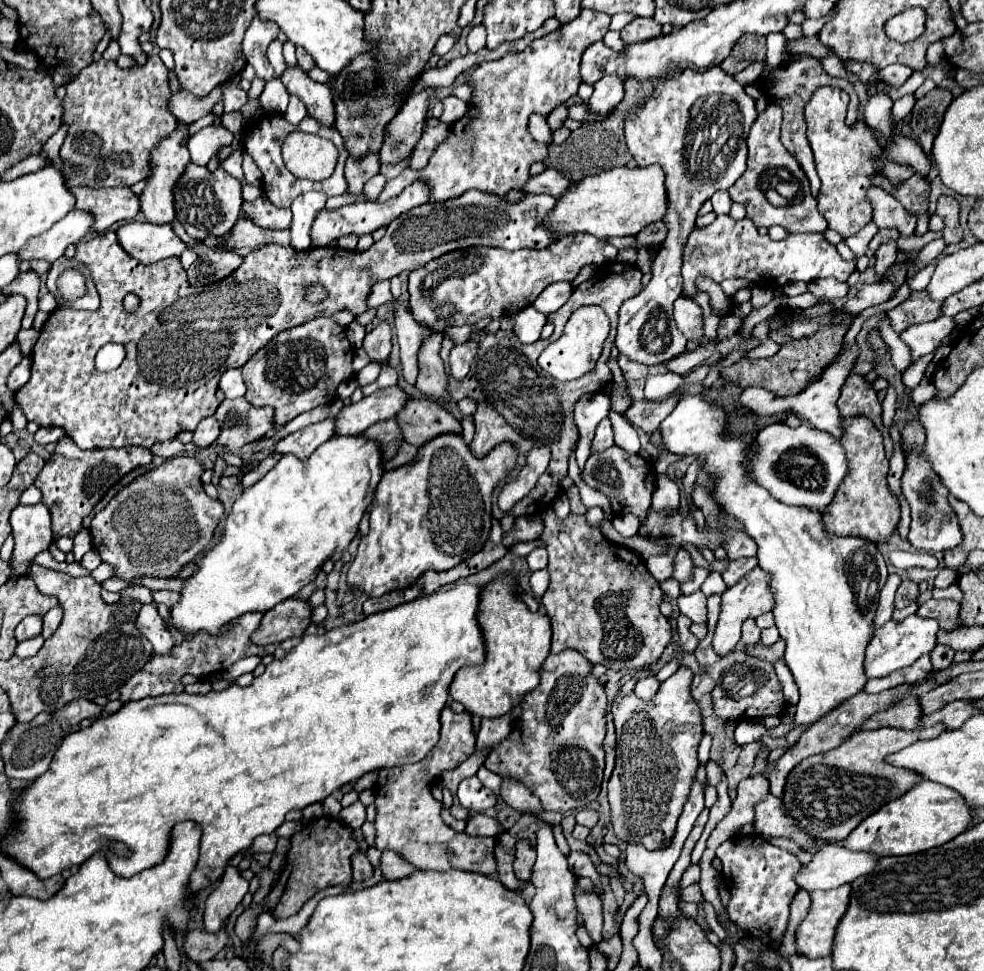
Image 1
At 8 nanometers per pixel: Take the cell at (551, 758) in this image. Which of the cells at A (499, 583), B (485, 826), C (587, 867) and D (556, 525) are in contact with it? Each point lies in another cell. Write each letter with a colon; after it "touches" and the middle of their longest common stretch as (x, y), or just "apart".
A: touches (539, 678)
B: apart
C: apart
D: touches (576, 650)

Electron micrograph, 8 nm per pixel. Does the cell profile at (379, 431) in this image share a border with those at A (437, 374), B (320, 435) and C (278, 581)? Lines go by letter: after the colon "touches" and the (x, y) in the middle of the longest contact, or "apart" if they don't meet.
A: apart
B: apart
C: touches (373, 443)

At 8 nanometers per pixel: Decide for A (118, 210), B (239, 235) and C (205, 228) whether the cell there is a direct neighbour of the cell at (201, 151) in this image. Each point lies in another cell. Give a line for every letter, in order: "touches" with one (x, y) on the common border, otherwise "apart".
A: apart
B: apart
C: touches (198, 164)

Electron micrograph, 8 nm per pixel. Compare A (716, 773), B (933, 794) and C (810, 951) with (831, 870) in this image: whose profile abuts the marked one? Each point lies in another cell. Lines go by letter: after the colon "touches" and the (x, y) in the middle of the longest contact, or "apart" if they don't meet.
A: apart
B: touches (860, 851)
C: touches (829, 888)

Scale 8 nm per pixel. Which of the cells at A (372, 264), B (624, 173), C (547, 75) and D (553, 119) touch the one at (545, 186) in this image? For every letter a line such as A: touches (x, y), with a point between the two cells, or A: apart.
A: touches (542, 193)
B: touches (565, 190)
C: touches (525, 182)
D: apart

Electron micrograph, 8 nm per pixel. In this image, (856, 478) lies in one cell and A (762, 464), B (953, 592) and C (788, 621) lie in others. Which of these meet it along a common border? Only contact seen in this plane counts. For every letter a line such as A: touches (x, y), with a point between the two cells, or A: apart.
A: touches (844, 477)
B: apart
C: touches (846, 535)

